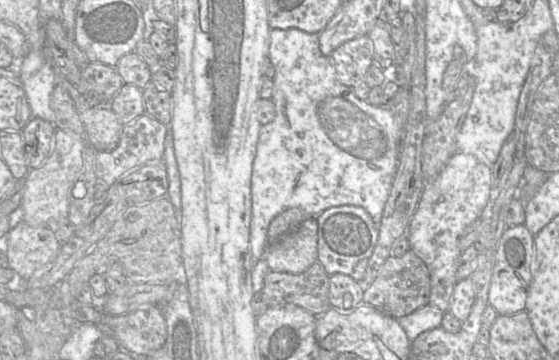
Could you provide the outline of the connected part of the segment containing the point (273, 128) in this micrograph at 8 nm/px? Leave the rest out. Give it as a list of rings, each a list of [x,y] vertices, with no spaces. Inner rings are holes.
[[[298,28],[271,29],[268,58],[275,68],[273,77],[274,90],[271,100],[275,104],[276,116],[273,121],[262,125],[259,133],[257,152],[253,162],[251,177],[251,201],[252,214],[250,222],[250,250],[252,266],[258,263],[264,256],[268,243],[268,227],[271,221],[282,211],[290,207],[300,208],[308,216],[316,217],[324,210],[342,205],[354,205],[364,208],[371,216],[374,223],[379,226],[386,201],[389,197],[392,184],[398,169],[399,153],[401,150],[402,136],[398,122],[395,119],[392,108],[373,106],[367,100],[359,99],[353,92],[353,88],[344,85],[337,77],[330,56],[322,54],[319,48],[319,34],[310,34]]]

